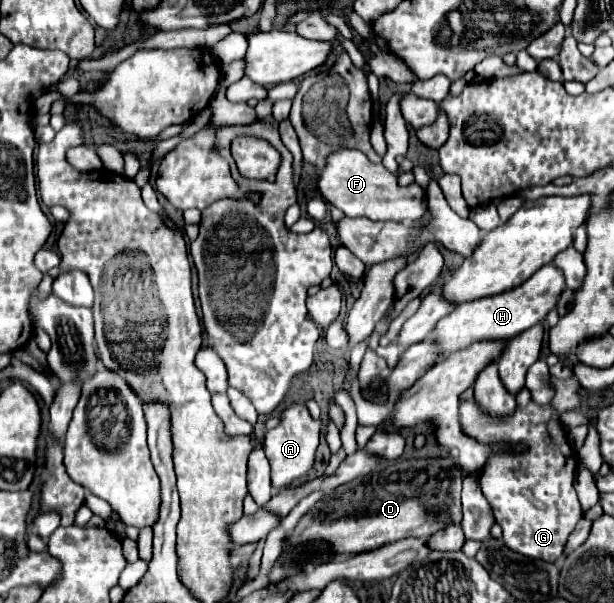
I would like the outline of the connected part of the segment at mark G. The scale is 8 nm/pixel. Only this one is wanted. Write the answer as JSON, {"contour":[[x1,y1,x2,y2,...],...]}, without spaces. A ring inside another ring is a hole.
{"contour":[[576,377,572,379,552,379,554,389,556,389,556,397,550,405,536,405,534,401,530,401,526,407,516,407,514,415,510,417,486,417,478,405,472,405,472,399,460,405,460,423,464,433,470,433,470,437,478,437,478,441,488,443,488,441,510,441,510,443,526,443,530,449,526,455,510,455,510,453,500,453,490,457,490,465,486,465,486,469,482,469,480,473,480,485,484,491,484,497,490,501,496,521,502,527,504,533,504,543,508,549,530,557,530,559,542,559,548,563,556,563,566,547,568,535,574,531,576,523,582,519,582,507,574,489,574,477,576,477,576,467,578,467,578,459,576,459,576,451,570,449,570,443,566,439,566,429,560,423,560,415,564,411,576,411,582,397,578,395,580,391,580,383]]}

